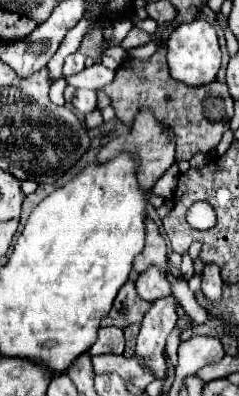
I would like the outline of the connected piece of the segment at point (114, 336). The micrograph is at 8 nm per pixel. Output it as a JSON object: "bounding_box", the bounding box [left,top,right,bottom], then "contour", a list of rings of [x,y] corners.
{"bounding_box":[91,328,125,356],"contour":[[[99,328],[99,338],[97,342],[91,346],[91,356],[95,354],[123,354],[125,348],[125,338],[123,338],[123,330],[119,328]]]}

